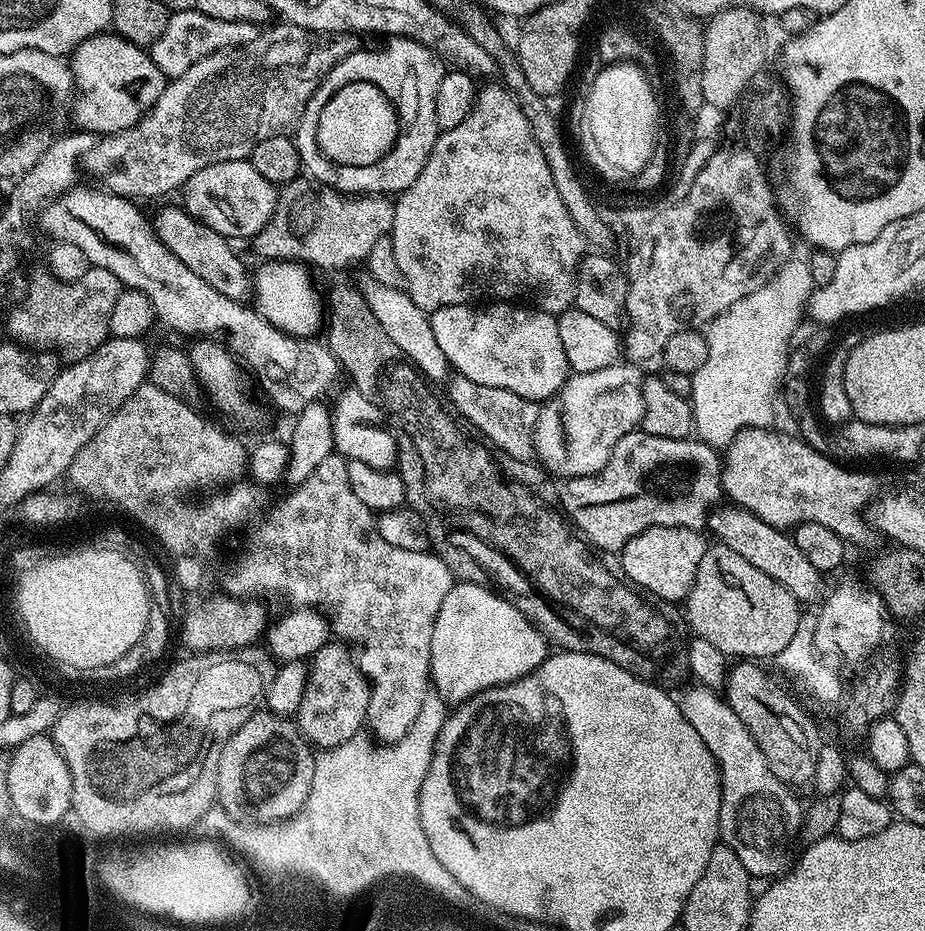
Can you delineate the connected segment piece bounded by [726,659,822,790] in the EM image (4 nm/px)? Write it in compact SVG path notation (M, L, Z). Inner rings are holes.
M745 659L731 665L726 681L728 705L734 710L734 714L738 714L738 718L742 718L746 730L750 730L762 754L766 754L766 762L770 770L774 770L777 778L793 790L801 790L800 788L804 787L807 789L814 778L814 762L818 762L818 750L822 737L820 737L819 730L816 729L815 722L796 705L795 698L764 668L767 667L763 663Z

